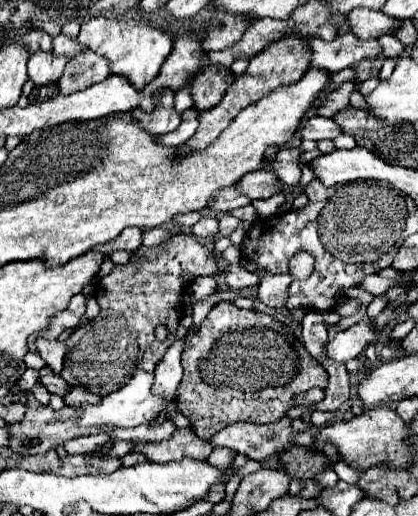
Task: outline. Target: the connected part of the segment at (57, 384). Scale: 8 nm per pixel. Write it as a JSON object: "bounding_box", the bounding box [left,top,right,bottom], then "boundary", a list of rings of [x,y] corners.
{"bounding_box":[40,366,70,398],"boundary":[[[44,366],[44,368],[40,370],[40,382],[48,388],[48,392],[58,394],[58,396],[62,396],[62,398],[70,392],[70,386],[66,384],[66,380],[64,380],[62,376],[56,376],[48,366]]]}

